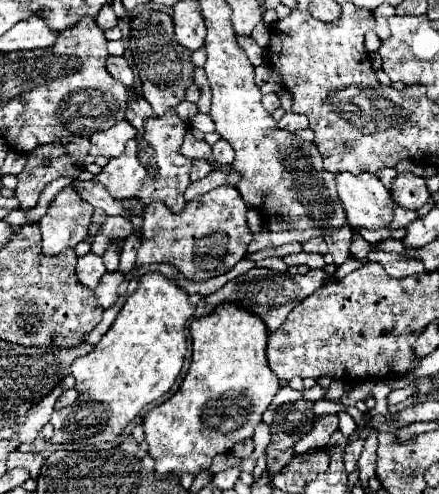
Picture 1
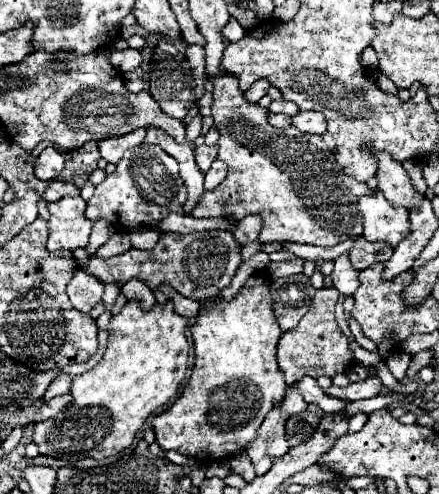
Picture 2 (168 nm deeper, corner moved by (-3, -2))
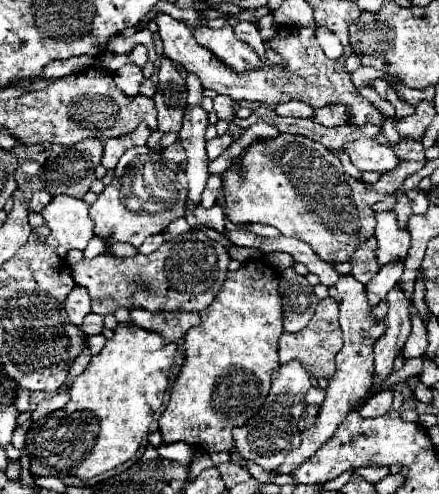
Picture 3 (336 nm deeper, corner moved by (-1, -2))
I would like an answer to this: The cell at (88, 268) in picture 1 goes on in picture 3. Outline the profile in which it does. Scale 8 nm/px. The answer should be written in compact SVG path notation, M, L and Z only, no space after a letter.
M76 285L76 287L72 289L72 293L66 297L64 309L66 309L72 325L82 325L84 315L90 313L90 297L88 297L88 293L86 293L86 287Z

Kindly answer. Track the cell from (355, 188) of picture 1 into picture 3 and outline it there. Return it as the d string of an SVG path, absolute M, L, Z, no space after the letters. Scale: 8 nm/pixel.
M384 211L376 213L376 239L378 239L378 249L376 249L376 261L378 265L388 265L388 263L398 263L406 259L408 247L410 247L410 235L408 231L398 227L394 211Z

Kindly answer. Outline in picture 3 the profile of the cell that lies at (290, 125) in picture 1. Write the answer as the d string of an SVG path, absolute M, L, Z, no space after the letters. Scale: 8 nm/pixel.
M324 105L320 109L316 109L314 119L324 125L324 127L338 127L338 125L346 125L350 121L350 109L348 105Z

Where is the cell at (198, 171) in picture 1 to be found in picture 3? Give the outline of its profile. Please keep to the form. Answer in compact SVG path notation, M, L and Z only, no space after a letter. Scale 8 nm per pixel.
M224 133L224 135L214 137L212 141L208 141L208 145L206 145L206 149L208 149L208 159L212 161L212 159L216 159L218 155L222 155L222 153L230 147L232 139L234 139L234 137L230 137L230 133Z

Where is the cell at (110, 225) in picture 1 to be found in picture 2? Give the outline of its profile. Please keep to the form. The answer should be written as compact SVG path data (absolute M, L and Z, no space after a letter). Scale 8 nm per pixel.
M144 227L144 229L132 229L132 233L128 233L128 237L130 237L132 247L136 247L136 249L152 249L156 245L160 233L154 231L154 229Z

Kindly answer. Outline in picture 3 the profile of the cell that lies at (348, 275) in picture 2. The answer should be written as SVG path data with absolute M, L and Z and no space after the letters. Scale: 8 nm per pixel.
M344 275L338 285L336 285L342 303L340 303L340 327L344 333L344 347L342 351L336 355L336 371L334 375L328 379L328 387L326 387L326 399L320 405L320 413L318 419L312 427L304 429L300 433L302 443L300 447L296 447L284 461L284 465L280 465L276 471L278 473L290 473L292 469L296 469L298 465L302 465L302 461L310 459L318 447L322 443L326 443L338 429L338 425L346 419L346 415L352 411L352 403L358 403L370 389L372 385L372 375L374 375L374 355L372 355L372 347L374 341L378 337L382 337L382 331L386 331L384 321L378 321L370 309L368 309L368 301L364 295L364 285L358 283L352 275Z

